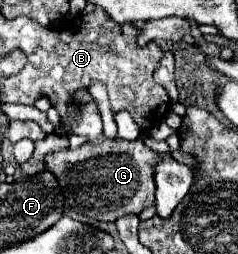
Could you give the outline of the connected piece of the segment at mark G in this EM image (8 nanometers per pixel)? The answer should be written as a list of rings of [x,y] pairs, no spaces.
[[[101,136],[79,148],[65,148],[45,156],[45,170],[55,174],[65,202],[71,210],[81,212],[97,222],[115,222],[121,216],[141,214],[155,204],[153,168],[157,152],[147,148],[143,140],[123,140]]]

